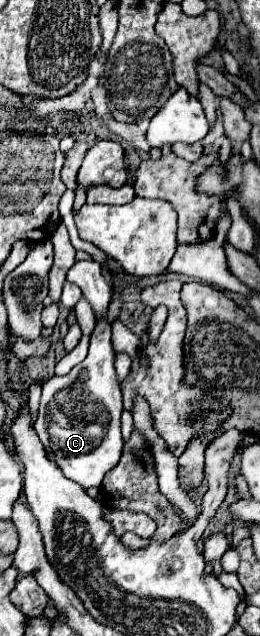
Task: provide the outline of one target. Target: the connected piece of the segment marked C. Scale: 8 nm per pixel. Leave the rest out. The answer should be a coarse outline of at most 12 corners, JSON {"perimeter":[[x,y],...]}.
{"perimeter":[[111,325],[43,383],[35,431],[65,477],[117,465],[121,389]]}

